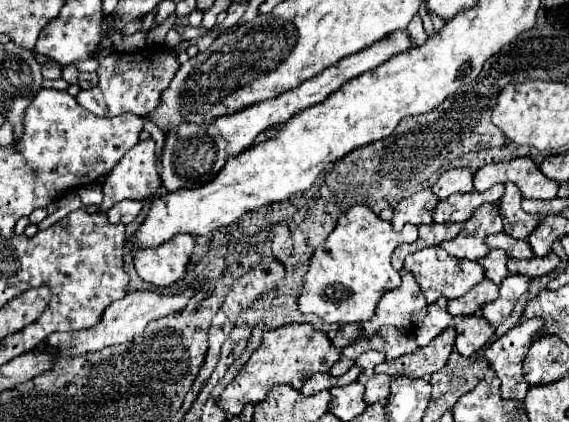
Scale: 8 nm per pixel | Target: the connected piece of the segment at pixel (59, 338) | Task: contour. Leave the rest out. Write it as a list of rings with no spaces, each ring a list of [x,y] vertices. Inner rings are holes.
[[[191,284],[185,290],[181,290],[179,294],[159,294],[159,292],[151,292],[151,290],[133,290],[127,292],[125,298],[115,300],[105,312],[99,324],[79,330],[79,332],[55,332],[49,336],[49,346],[57,348],[59,354],[63,356],[79,356],[85,352],[93,352],[93,350],[103,350],[105,346],[113,346],[113,344],[123,344],[139,334],[143,334],[145,326],[151,320],[163,318],[167,314],[179,312],[183,310],[183,306],[189,302],[189,298],[199,290],[199,284]]]

